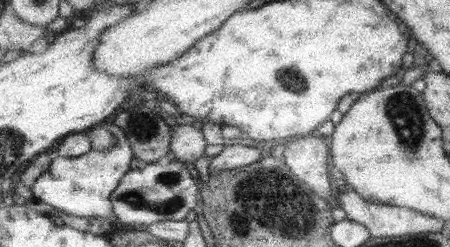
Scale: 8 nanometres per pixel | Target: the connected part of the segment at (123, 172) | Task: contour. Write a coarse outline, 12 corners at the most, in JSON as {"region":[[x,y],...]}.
{"region":[[119,144],[83,157],[57,156],[32,188],[69,216],[113,224],[112,195],[132,171],[135,149]]}

